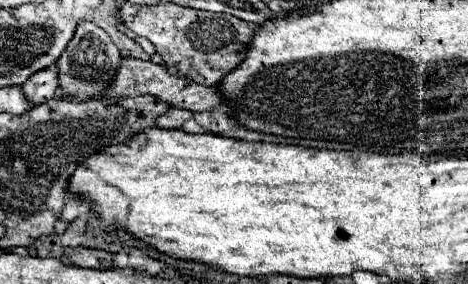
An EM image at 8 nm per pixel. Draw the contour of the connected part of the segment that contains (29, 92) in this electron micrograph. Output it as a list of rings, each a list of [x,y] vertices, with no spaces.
[[[47,66],[47,70],[39,70],[39,74],[33,74],[25,84],[23,92],[31,104],[43,104],[55,96],[55,90],[59,88],[59,68]]]

